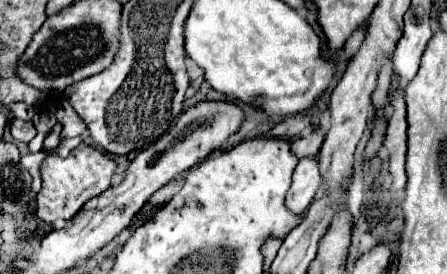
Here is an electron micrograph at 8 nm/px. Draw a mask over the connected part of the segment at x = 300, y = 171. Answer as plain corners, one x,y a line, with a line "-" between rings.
317,156
301,158
294,170
291,188
285,198
285,206
293,214
303,216
309,204
313,202
319,186
321,186
321,170
317,168

